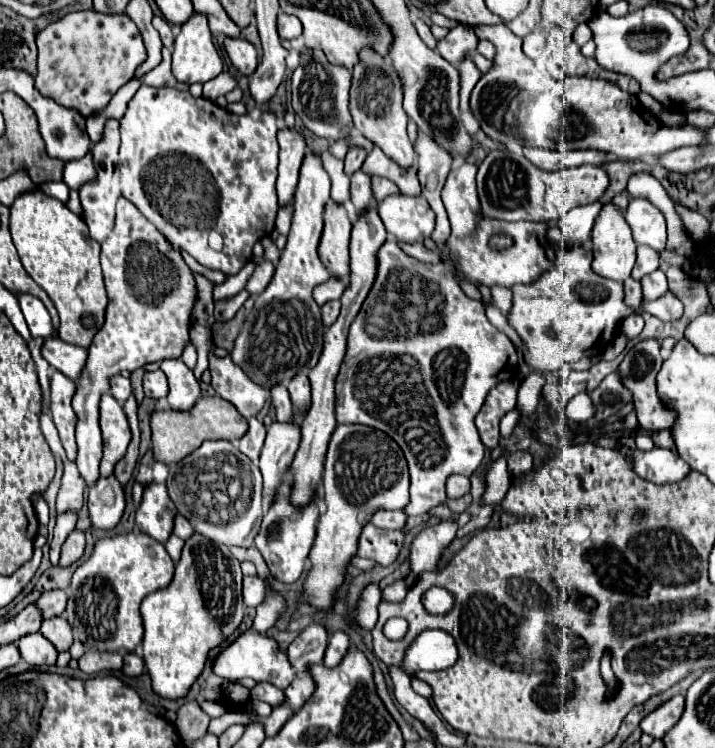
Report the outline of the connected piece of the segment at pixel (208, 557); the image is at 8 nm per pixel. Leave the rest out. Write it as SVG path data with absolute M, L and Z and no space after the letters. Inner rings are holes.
M193 534L183 548L183 556L175 566L173 582L149 594L141 604L141 618L143 618L143 660L147 672L151 676L151 688L155 694L167 700L185 698L191 684L201 676L207 656L213 648L221 646L231 634L237 632L239 624L243 622L243 598L241 598L241 566L231 556L227 546L217 546L215 542L207 540L205 536Z

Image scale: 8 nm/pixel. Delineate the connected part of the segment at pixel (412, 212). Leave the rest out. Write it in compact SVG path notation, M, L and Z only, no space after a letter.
M387 196L387 200L379 202L377 212L385 230L397 242L423 242L435 228L435 212L431 212L423 196Z

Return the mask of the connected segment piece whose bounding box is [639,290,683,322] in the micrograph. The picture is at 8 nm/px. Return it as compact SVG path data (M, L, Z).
M667 290L661 298L657 298L657 300L653 300L653 302L647 302L645 306L641 306L639 312L641 312L641 310L651 312L653 316L657 316L657 318L663 322L671 322L681 318L683 314L683 304L673 292Z

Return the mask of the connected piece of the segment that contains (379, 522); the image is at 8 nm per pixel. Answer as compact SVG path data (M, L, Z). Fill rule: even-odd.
M379 510L373 514L371 524L385 530L403 530L407 524L407 514L403 510Z

